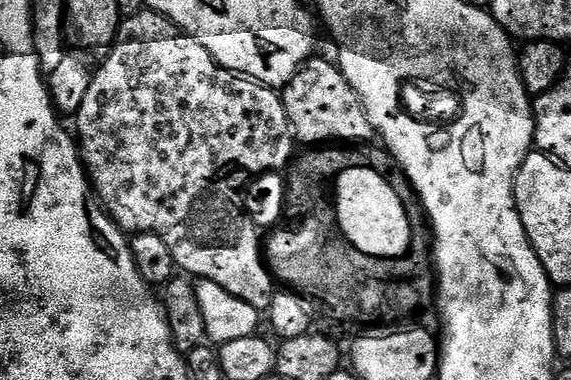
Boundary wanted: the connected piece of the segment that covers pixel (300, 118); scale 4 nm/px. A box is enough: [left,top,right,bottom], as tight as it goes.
[281,57,375,144]

